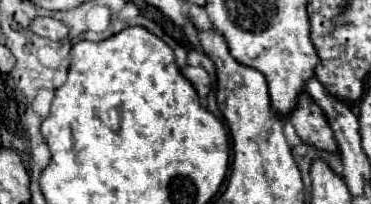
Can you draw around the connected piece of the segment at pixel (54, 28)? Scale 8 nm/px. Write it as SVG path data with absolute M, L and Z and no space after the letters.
M34 17L30 23L30 31L36 35L42 35L42 37L48 37L52 41L62 41L68 37L66 25L52 17Z

